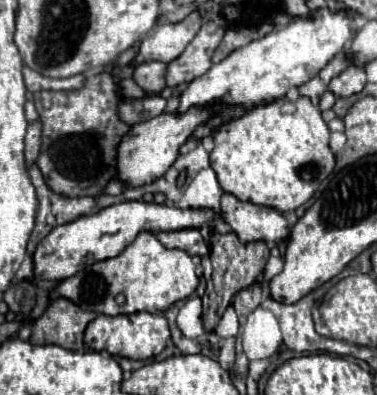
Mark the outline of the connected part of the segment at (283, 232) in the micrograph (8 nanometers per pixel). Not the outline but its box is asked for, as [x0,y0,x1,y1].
[221,193,289,243]

